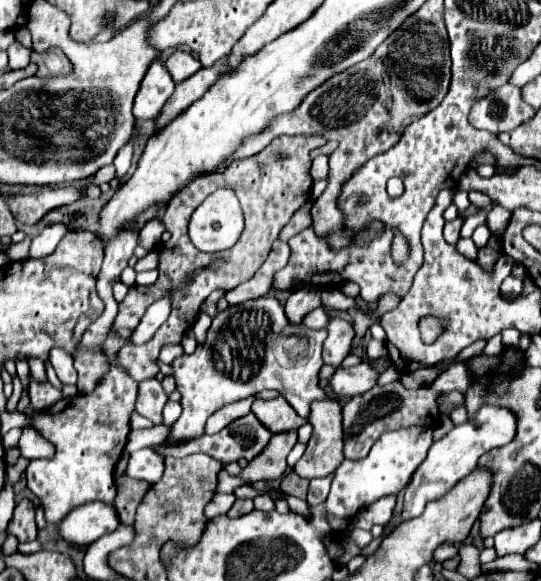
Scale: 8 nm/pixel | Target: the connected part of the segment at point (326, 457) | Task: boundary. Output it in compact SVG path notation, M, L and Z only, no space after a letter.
M326 398L326 400L316 400L310 404L310 414L308 414L308 422L312 424L314 432L312 438L308 442L308 448L304 452L304 456L296 462L294 472L300 478L324 478L328 474L332 474L336 470L336 466L340 466L340 462L344 460L344 452L342 452L342 418L340 418L340 404L334 398Z

